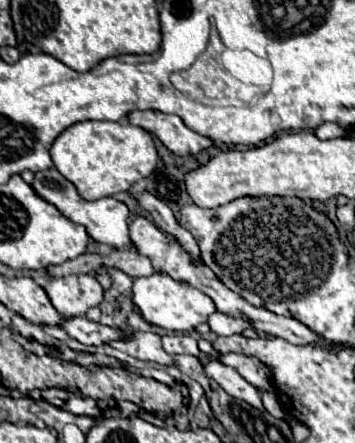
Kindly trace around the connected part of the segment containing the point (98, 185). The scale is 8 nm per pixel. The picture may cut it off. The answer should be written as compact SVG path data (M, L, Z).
M128 120L78 122L54 140L50 154L56 170L76 186L80 198L86 202L126 192L136 180L150 176L158 162L152 136L138 126L132 126Z

